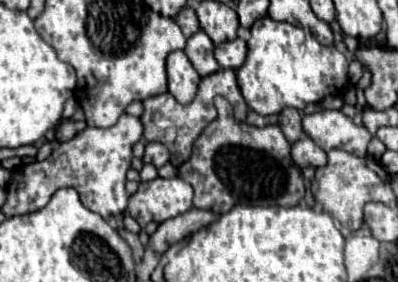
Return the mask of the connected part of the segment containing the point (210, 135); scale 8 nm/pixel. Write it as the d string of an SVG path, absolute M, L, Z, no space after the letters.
M217 95L215 107L219 117L209 123L193 145L193 155L179 167L179 177L193 185L193 207L227 213L233 205L279 205L293 207L305 195L301 169L289 155L289 141L279 125L251 127L235 123L231 103Z

